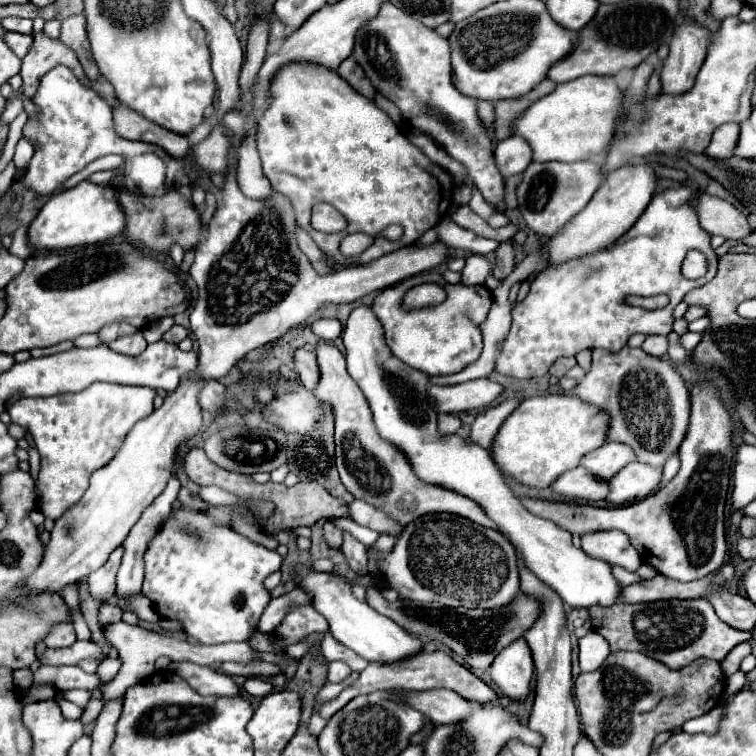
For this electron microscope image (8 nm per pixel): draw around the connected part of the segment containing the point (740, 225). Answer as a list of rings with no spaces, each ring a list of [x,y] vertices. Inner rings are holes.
[[[702,193],[696,209],[698,209],[700,225],[710,235],[724,235],[726,239],[740,241],[752,233],[752,227],[746,215],[724,199]]]

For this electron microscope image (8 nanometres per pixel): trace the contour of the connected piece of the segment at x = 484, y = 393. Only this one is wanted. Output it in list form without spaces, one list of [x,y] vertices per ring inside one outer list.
[[[476,379],[466,381],[460,385],[430,385],[428,395],[434,399],[436,409],[442,413],[460,413],[460,411],[472,411],[482,409],[490,405],[498,393],[502,391],[502,385],[490,379]]]

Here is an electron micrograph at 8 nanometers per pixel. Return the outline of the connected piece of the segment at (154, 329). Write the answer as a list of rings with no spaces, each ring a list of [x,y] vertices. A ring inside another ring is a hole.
[[[166,317],[166,319],[158,321],[156,325],[152,325],[152,327],[146,327],[146,329],[142,329],[142,335],[144,335],[144,339],[146,339],[148,343],[154,343],[154,341],[162,339],[164,331],[168,331],[168,329],[170,329],[172,325],[174,325],[174,321],[172,321],[170,317]]]

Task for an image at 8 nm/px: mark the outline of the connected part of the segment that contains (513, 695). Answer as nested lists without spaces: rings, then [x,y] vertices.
[[[524,637],[504,647],[490,665],[490,677],[510,699],[524,699],[530,689],[534,661]]]

